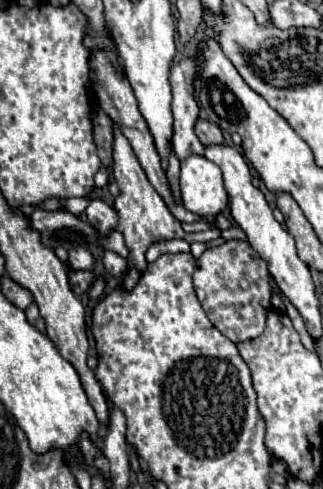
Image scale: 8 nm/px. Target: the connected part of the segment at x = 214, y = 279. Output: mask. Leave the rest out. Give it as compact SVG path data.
M229 239L219 247L207 249L199 259L193 273L195 293L209 321L233 343L255 339L263 333L267 311L271 311L271 285L267 263L259 253L239 239Z

